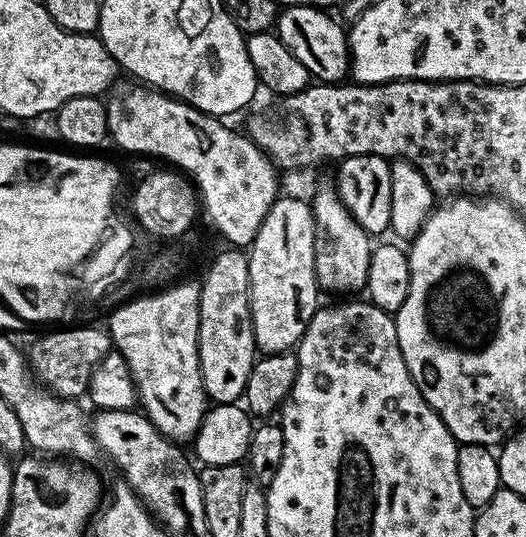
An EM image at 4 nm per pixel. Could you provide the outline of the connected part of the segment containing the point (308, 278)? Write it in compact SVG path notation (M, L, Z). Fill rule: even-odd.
M277 197L266 220L258 228L258 236L252 241L248 256L248 300L252 304L252 335L256 337L256 349L264 354L277 354L299 346L310 320L318 309L316 303L316 269L314 268L314 216L312 207L300 198Z

